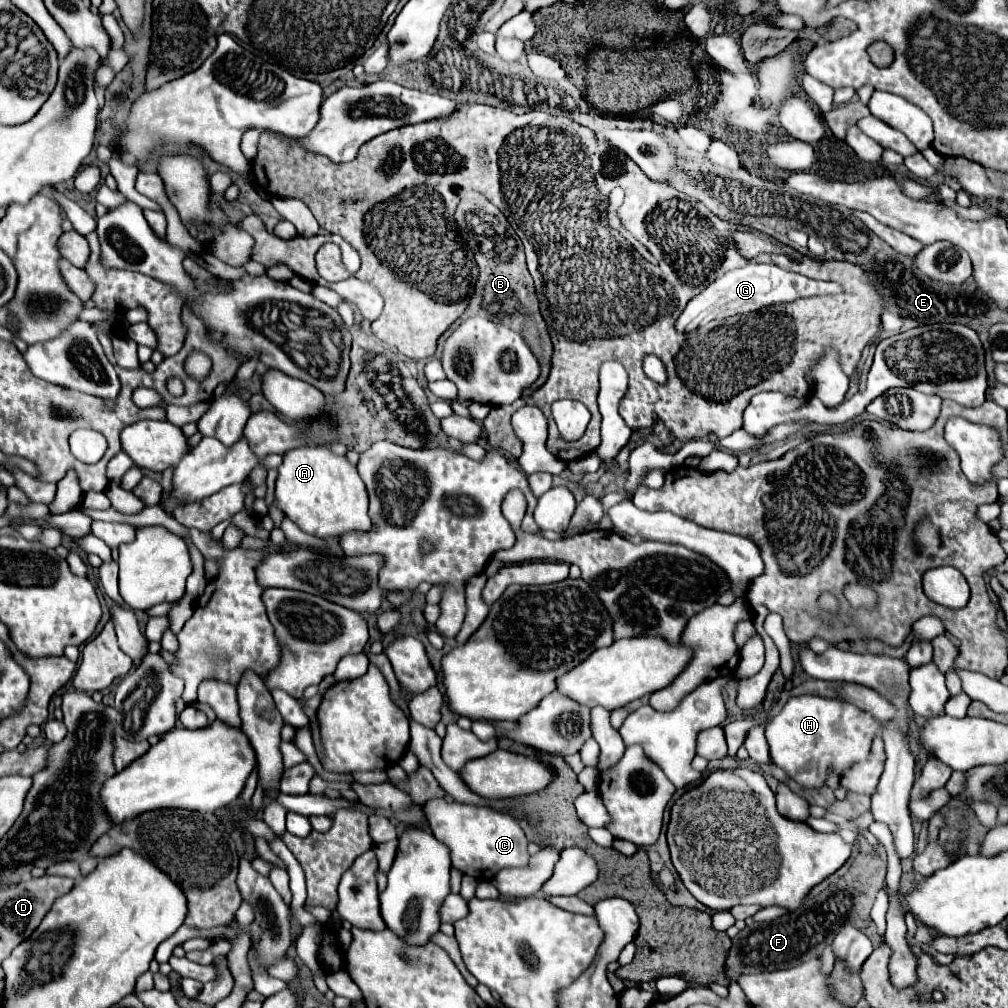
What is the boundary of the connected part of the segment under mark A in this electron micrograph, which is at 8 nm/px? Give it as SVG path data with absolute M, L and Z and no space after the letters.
M300 447L282 455L282 465L278 467L276 477L276 503L290 521L294 521L304 533L324 537L340 537L346 531L368 531L372 521L368 517L368 495L364 481L360 479L356 465L352 465L346 457L334 455L328 447Z

